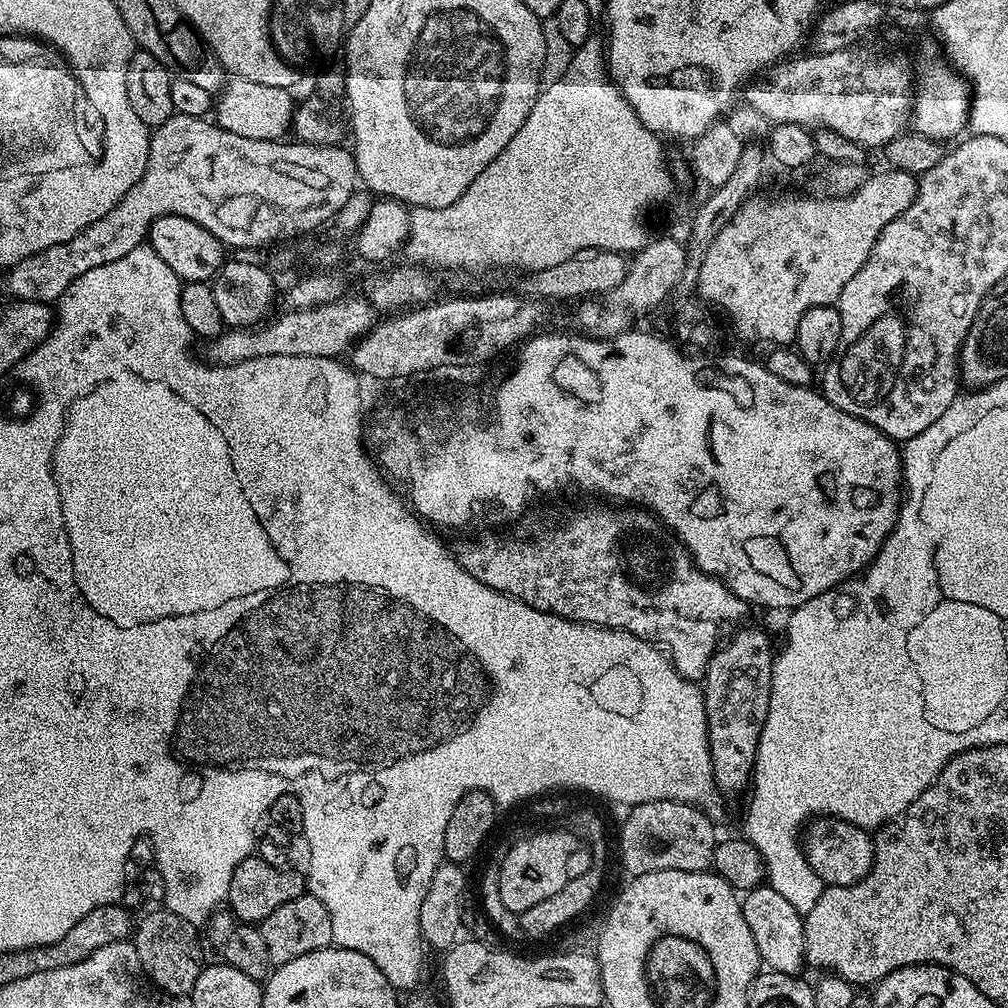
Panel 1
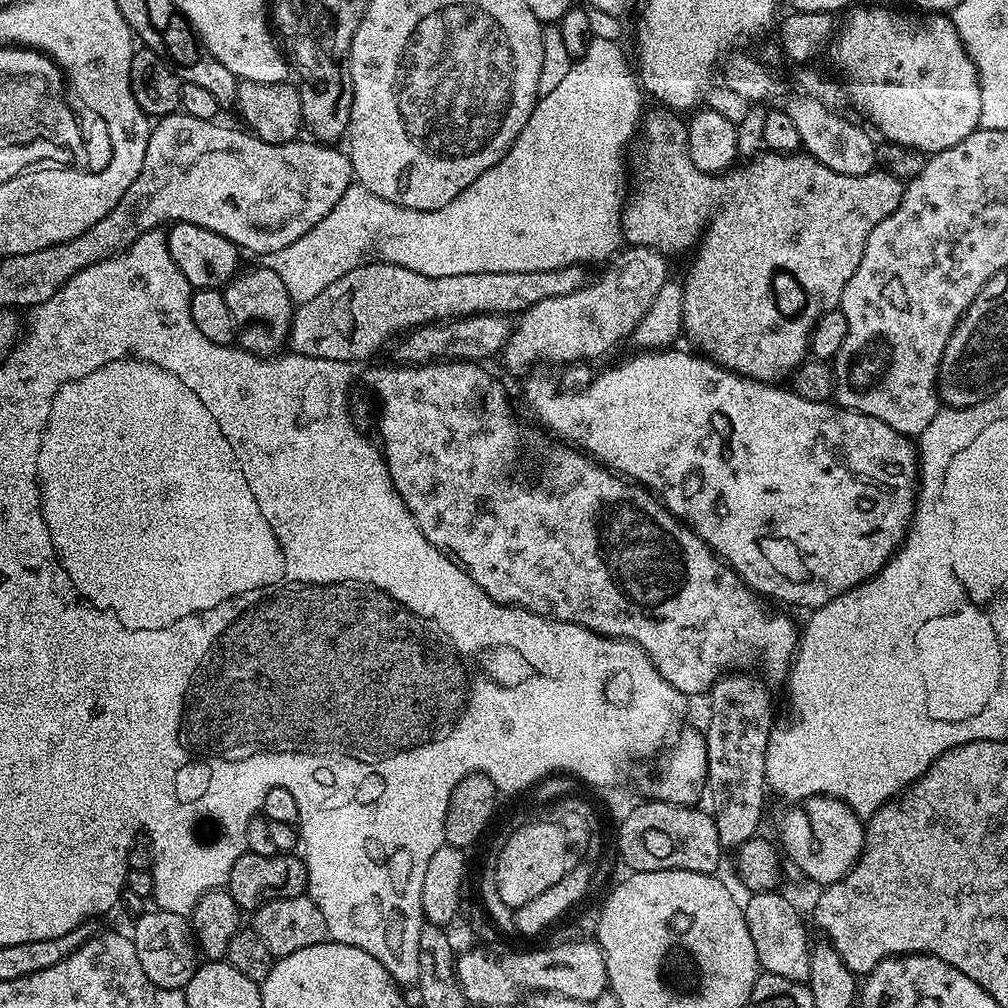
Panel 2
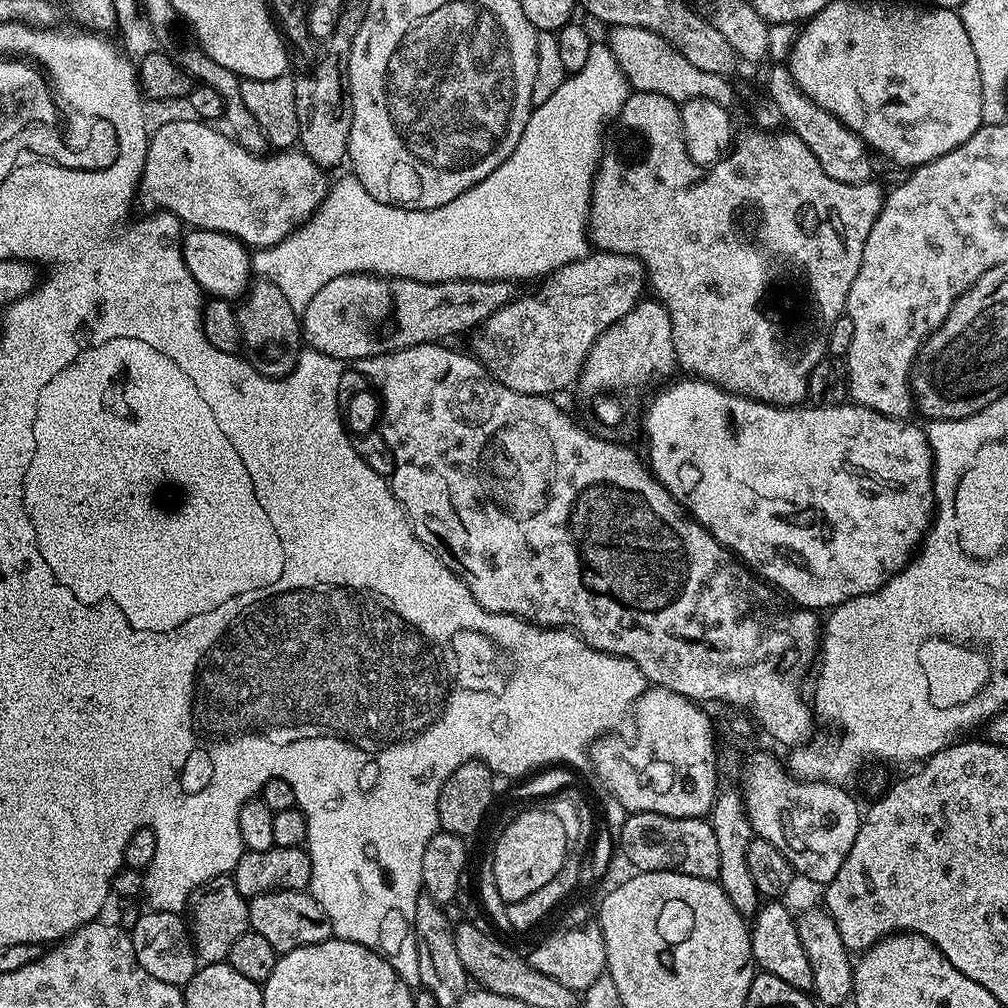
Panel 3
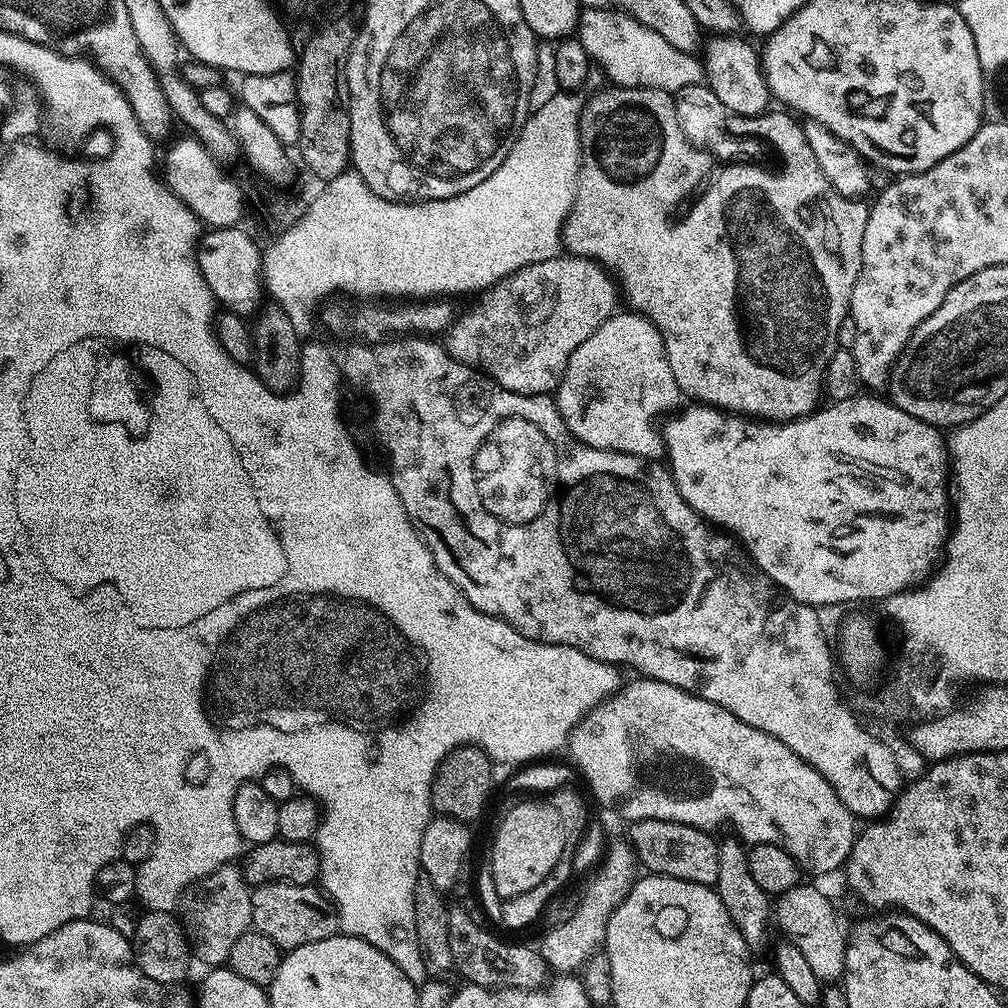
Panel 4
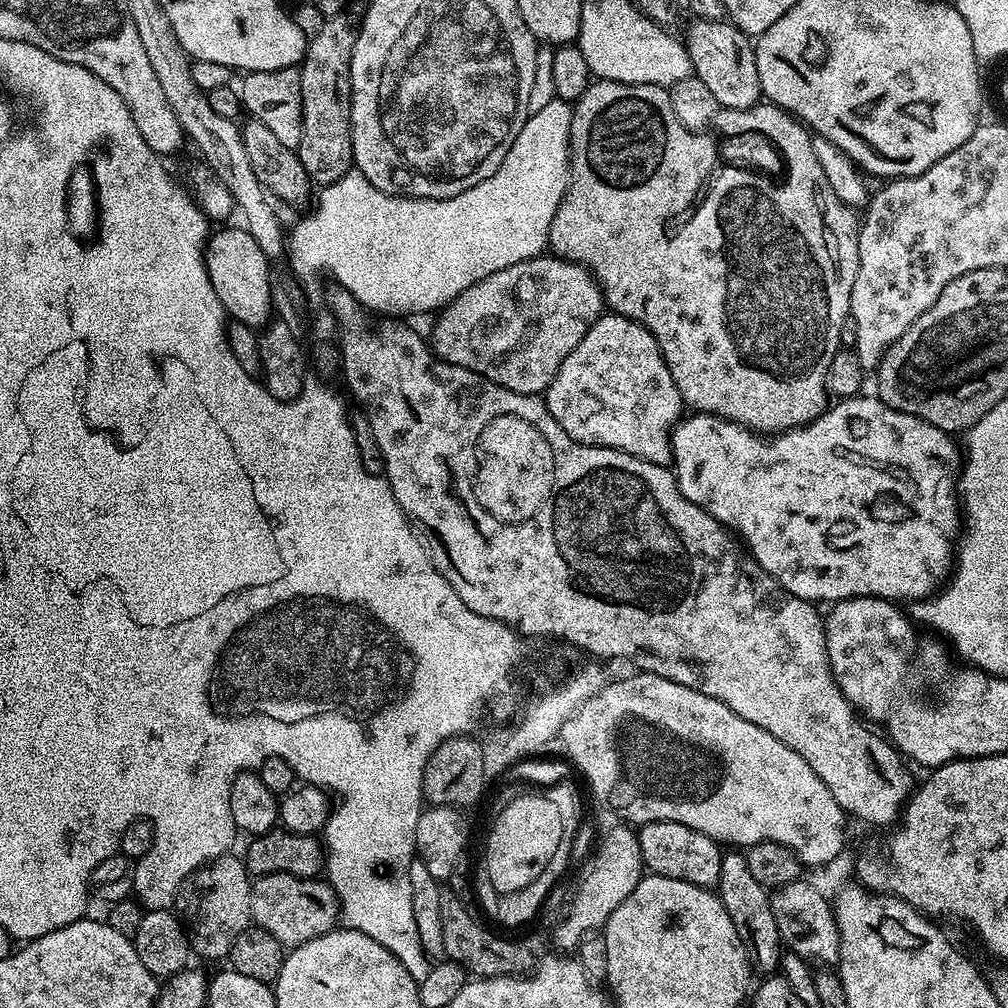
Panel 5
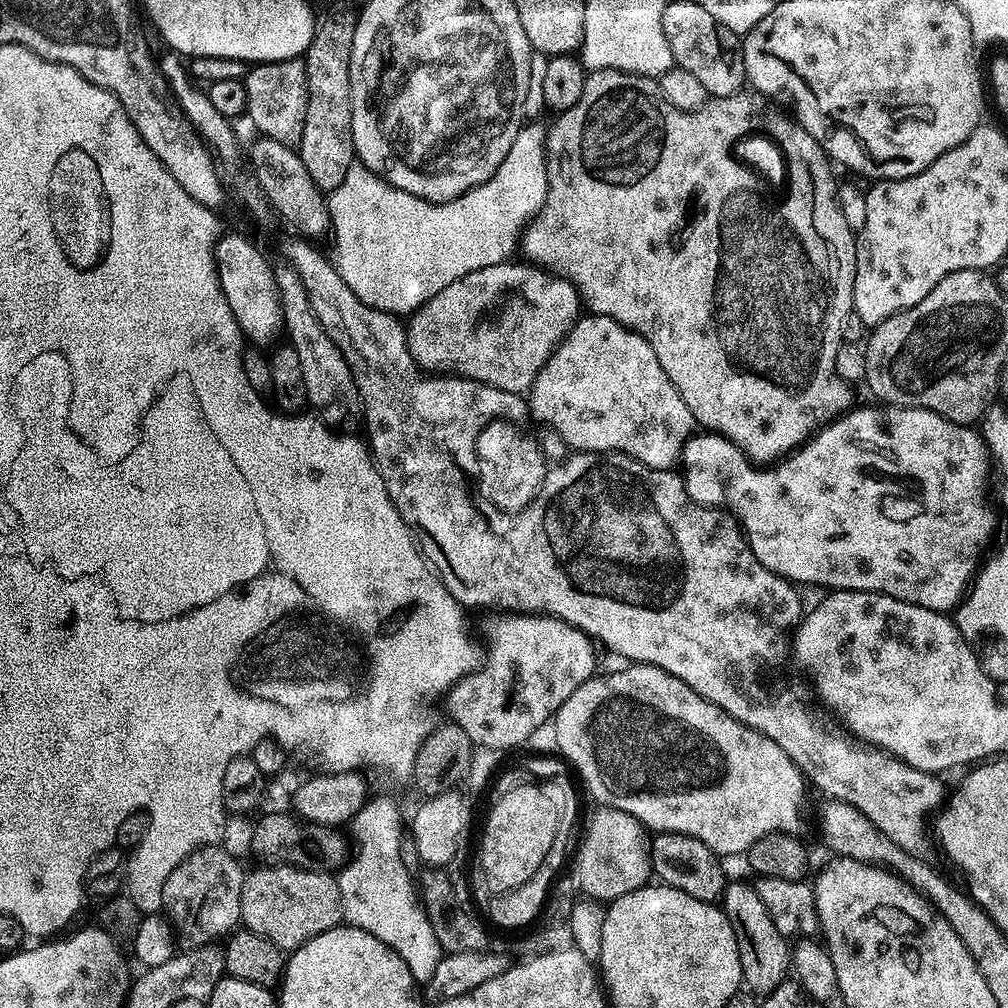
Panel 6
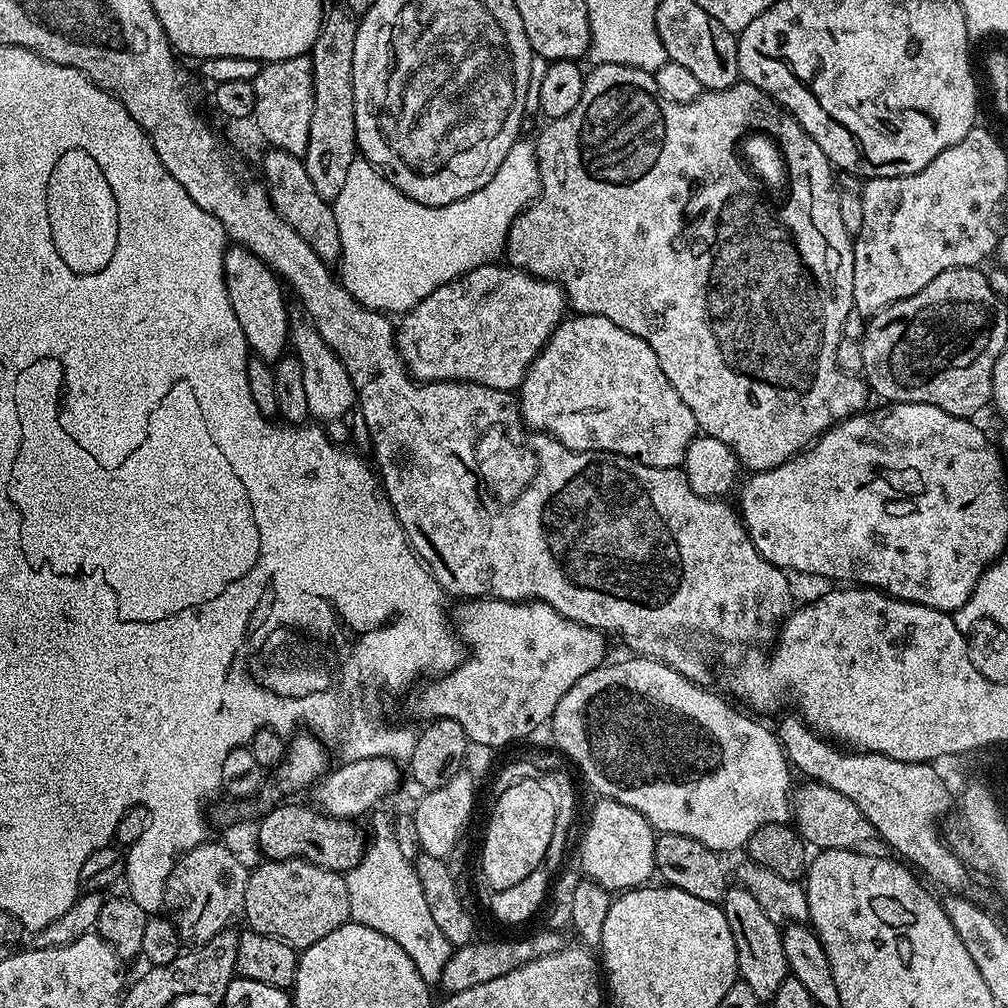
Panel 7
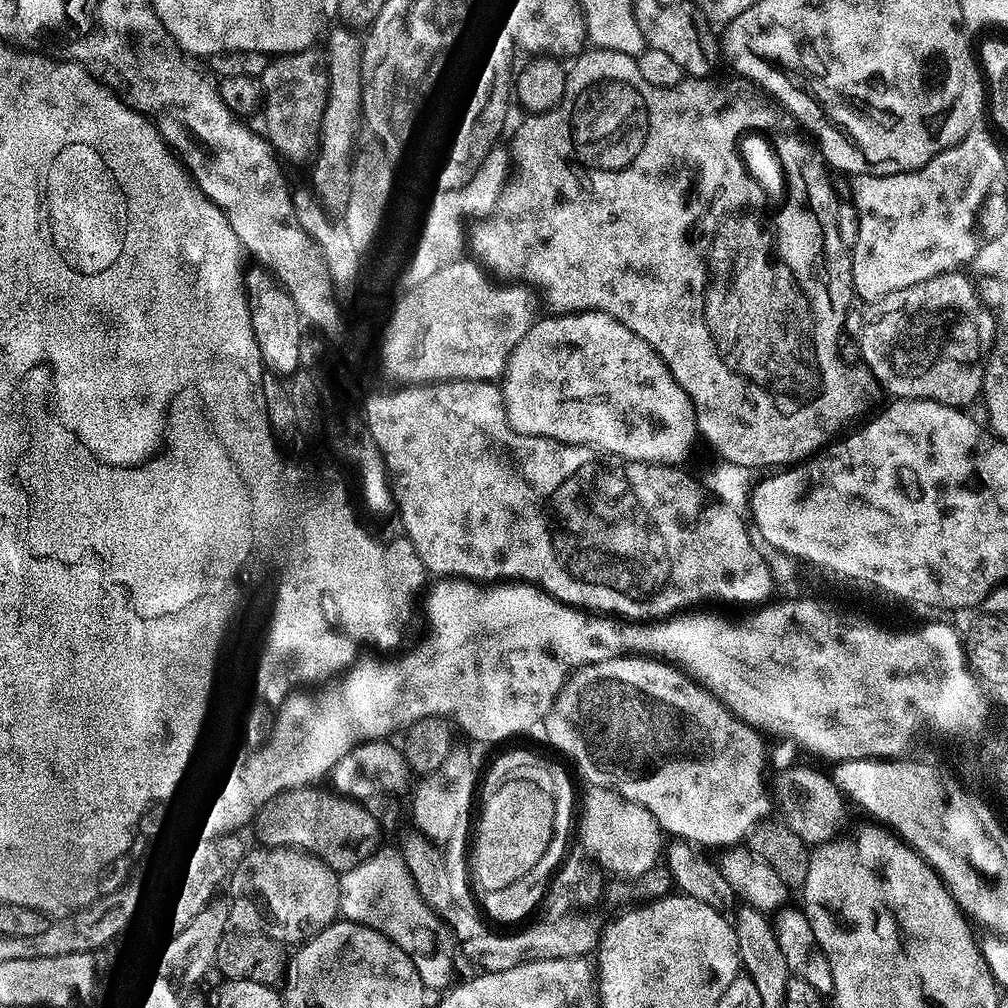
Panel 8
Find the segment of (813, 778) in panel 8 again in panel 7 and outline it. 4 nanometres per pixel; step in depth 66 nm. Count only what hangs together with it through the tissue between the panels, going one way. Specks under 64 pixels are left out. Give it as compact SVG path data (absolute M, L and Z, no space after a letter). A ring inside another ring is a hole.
M808 780L804 784L797 783L790 796L790 816L794 827L804 843L816 850L837 848L851 852L868 852L872 843L877 843L876 827L858 810L846 794L838 794L838 790L818 780Z

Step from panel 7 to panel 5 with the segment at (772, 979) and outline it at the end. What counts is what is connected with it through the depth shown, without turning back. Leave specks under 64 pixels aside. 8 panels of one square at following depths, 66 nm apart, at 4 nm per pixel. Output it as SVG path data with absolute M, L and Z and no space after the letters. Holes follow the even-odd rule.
M725 851L720 861L722 870L720 871L718 895L722 906L726 906L726 914L730 914L730 922L734 922L734 930L738 930L738 938L742 938L746 946L748 962L757 973L775 973L780 968L782 941L778 926L774 922L769 889L763 888L754 879L754 874L750 874L748 857L743 851Z

